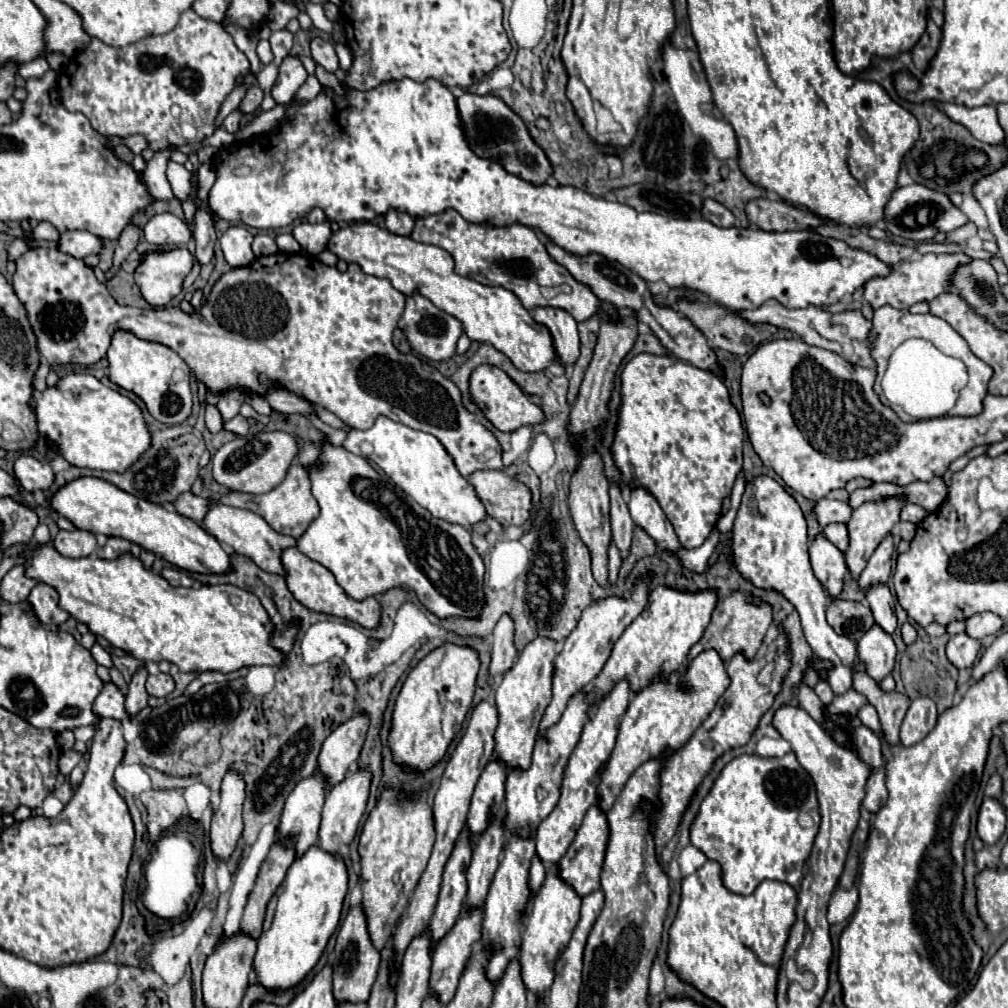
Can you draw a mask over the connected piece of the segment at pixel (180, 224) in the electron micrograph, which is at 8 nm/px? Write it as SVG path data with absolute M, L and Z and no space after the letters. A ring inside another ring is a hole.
M157 214L153 216L145 226L145 238L147 242L167 248L167 246L185 246L193 238L189 226L185 220L173 216L173 214Z

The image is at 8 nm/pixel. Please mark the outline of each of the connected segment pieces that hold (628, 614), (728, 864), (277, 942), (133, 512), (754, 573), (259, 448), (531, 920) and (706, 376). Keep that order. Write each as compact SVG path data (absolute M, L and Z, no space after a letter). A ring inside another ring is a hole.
M639 580L635 584L633 592L631 592L631 596L633 596L631 600L611 596L611 598L605 598L605 600L597 600L595 604L591 604L583 612L577 628L561 644L561 652L559 652L559 656L553 662L553 690L551 690L553 694L551 694L549 706L543 712L543 718L541 718L541 724L539 724L539 732L537 732L537 740L543 738L543 734L547 732L547 728L551 728L553 724L559 722L559 718L561 718L567 702L571 700L571 696L575 696L577 692L581 692L601 672L603 664L611 656L611 650L613 650L613 644L617 642L617 638L625 632L625 628L647 606L647 596L649 596L647 584L649 584L649 580Z
M789 752L783 758L759 758L759 756L737 756L731 762L725 764L725 768L719 772L719 776L715 778L713 788L709 790L709 794L703 798L699 812L695 816L695 820L691 822L691 834L689 840L695 848L699 848L709 860L715 860L721 864L721 880L723 886L729 892L735 894L751 894L763 880L777 880L777 882L785 882L789 886L797 886L803 878L803 864L807 860L807 856L811 854L811 844L815 840L815 832L819 830L819 812L817 812L817 796L815 796L815 786L811 784L811 776L807 776L807 772L803 772L801 764L795 760L795 754Z
M313 846L303 858L291 864L283 884L267 906L263 932L257 940L255 976L263 988L271 992L293 988L313 970L339 924L345 894L347 868L339 856L331 856L319 846Z
M77 478L63 486L51 500L51 506L57 514L71 520L77 528L105 534L105 536L119 536L129 542L139 544L141 548L161 556L165 562L197 574L227 574L231 572L231 558L221 548L215 536L211 536L201 524L157 506L147 500L139 500L113 484L107 484L99 478Z
M765 474L747 482L733 526L733 564L737 572L755 588L775 590L795 606L813 654L835 664L833 670L829 670L829 686L835 694L845 694L851 688L851 664L857 660L857 644L847 636L835 634L835 630L827 624L825 608L829 598L813 574L807 548L807 524L795 498L789 496L779 482Z
M281 430L273 432L259 432L259 434L247 434L243 438L235 438L233 442L227 442L217 450L213 456L213 478L227 486L229 490L249 492L249 494L263 494L279 486L293 462L293 458L299 452L297 440Z
M553 864L547 872L547 878L543 882L543 888L533 898L533 910L529 910L525 920L525 932L519 948L519 964L521 964L521 980L535 998L545 998L547 990L553 984L555 976L555 962L565 950L571 932L575 930L575 924L579 922L579 910L581 910L581 898L573 892L571 886L567 886L557 876L557 866Z
M639 354L621 372L621 406L611 444L615 468L631 488L645 488L663 508L685 548L697 548L721 516L721 502L741 470L743 426L725 384L711 372L673 360L671 356Z

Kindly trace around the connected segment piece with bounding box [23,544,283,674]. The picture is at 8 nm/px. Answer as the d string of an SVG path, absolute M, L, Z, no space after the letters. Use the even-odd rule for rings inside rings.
M51 544L41 546L39 550L23 552L27 558L27 576L41 580L53 586L59 592L59 606L67 610L75 620L85 622L89 630L97 636L103 636L117 648L123 648L131 656L141 662L161 662L167 660L183 672L237 672L241 668L251 666L281 666L283 654L271 646L273 622L269 614L261 606L259 598L251 592L245 592L231 584L219 586L201 586L201 588L173 588L163 580L163 576L155 576L151 570L145 570L139 558L131 554L123 554L115 560L101 560L97 556L87 558L65 558Z

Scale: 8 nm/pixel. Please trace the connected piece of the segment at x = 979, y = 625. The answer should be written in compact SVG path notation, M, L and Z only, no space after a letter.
M981 612L981 614L975 614L975 616L967 618L965 626L967 626L965 634L979 640L983 636L995 634L1003 626L1003 620L999 616L995 616L993 612Z

